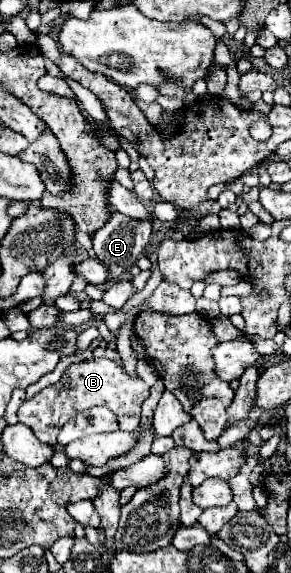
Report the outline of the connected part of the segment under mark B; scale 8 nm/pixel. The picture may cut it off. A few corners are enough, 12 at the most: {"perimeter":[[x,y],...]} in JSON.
{"perimeter":[[110,358],[70,364],[60,382],[18,408],[40,442],[106,406],[138,428],[150,386]]}

